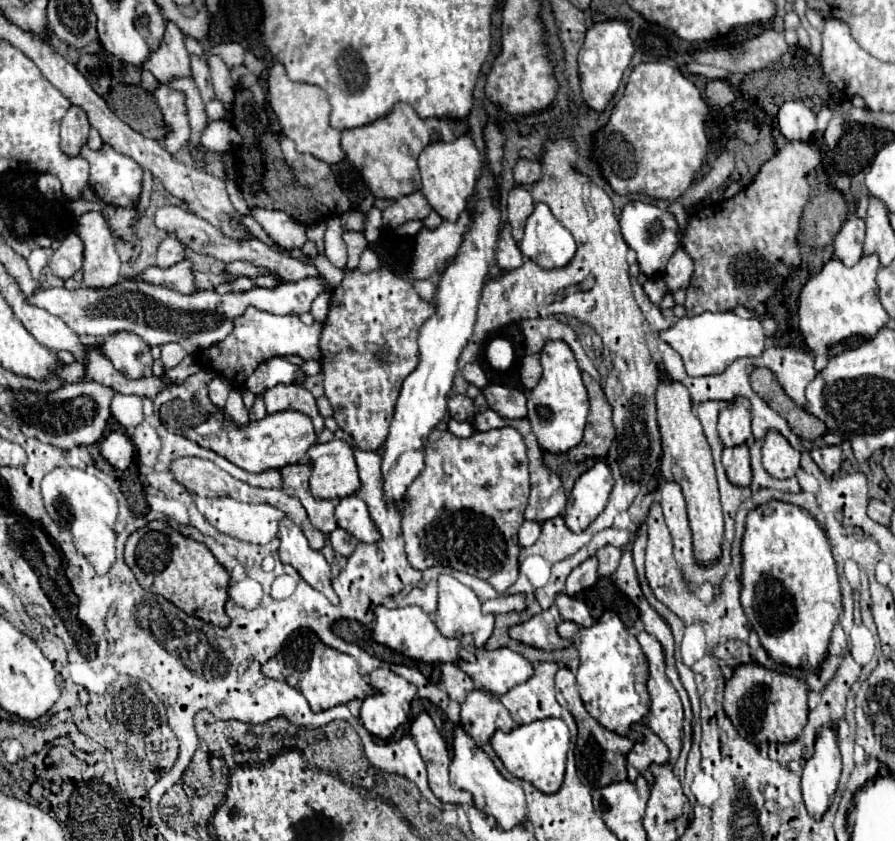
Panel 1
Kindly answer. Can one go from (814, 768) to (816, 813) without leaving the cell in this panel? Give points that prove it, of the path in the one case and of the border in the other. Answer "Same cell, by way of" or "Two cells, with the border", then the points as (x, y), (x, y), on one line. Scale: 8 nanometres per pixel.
Same cell, by way of (817, 790)

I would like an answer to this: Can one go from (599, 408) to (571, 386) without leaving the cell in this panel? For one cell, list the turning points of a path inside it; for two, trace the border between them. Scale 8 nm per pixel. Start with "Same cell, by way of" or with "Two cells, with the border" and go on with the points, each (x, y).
Two cells, with the border (567, 453), (570, 448), (581, 444), (589, 414), (589, 396), (582, 380), (582, 372)

